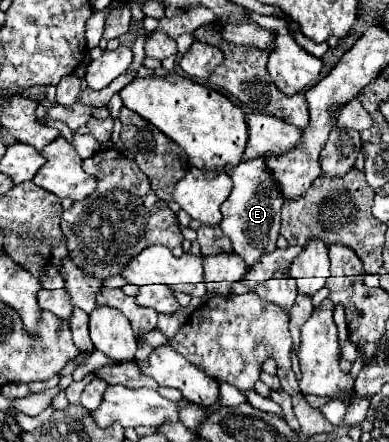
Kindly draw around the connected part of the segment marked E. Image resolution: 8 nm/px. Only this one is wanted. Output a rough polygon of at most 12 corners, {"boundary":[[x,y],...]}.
{"boundary":[[264,160],[228,168],[220,228],[256,264],[276,250],[282,200]]}

